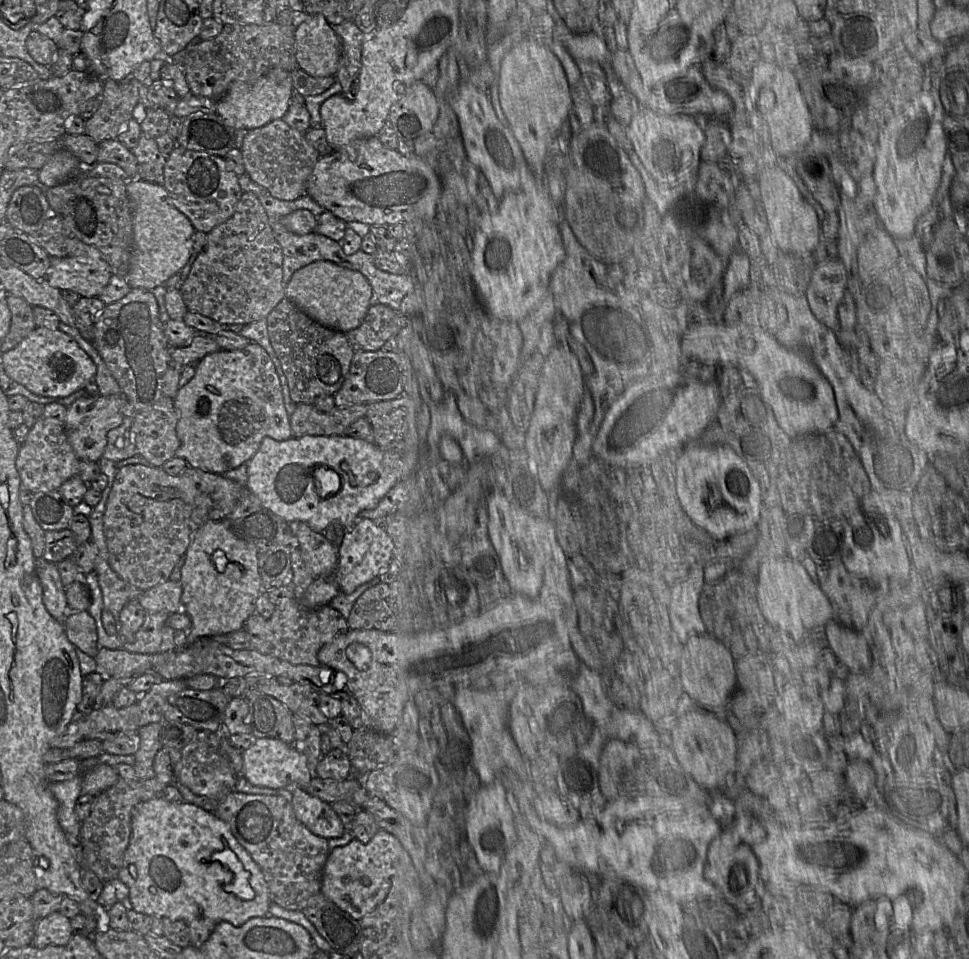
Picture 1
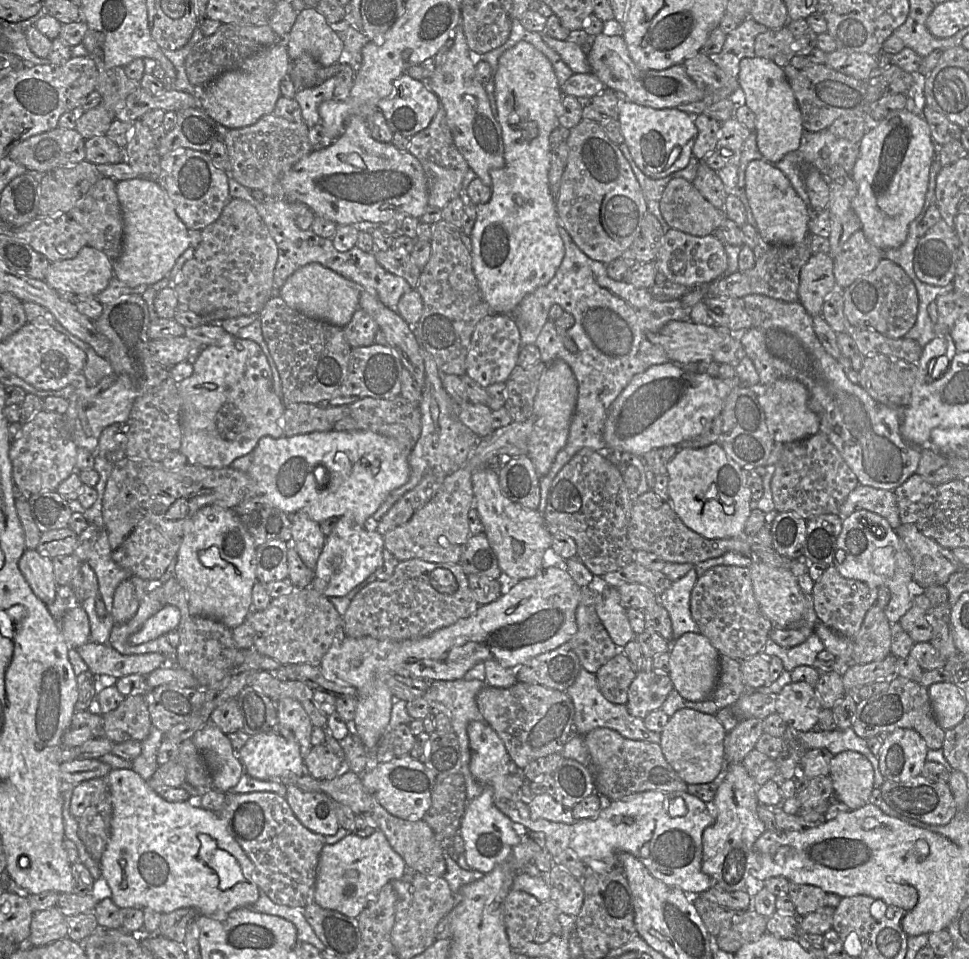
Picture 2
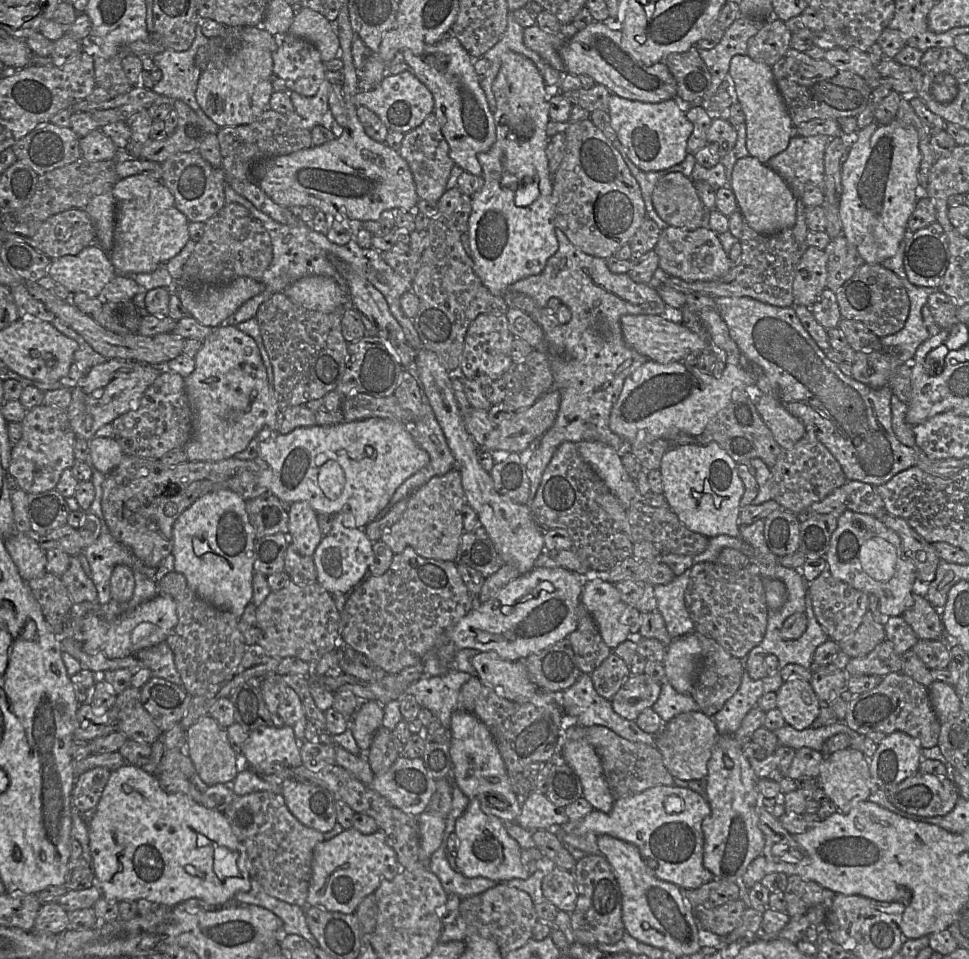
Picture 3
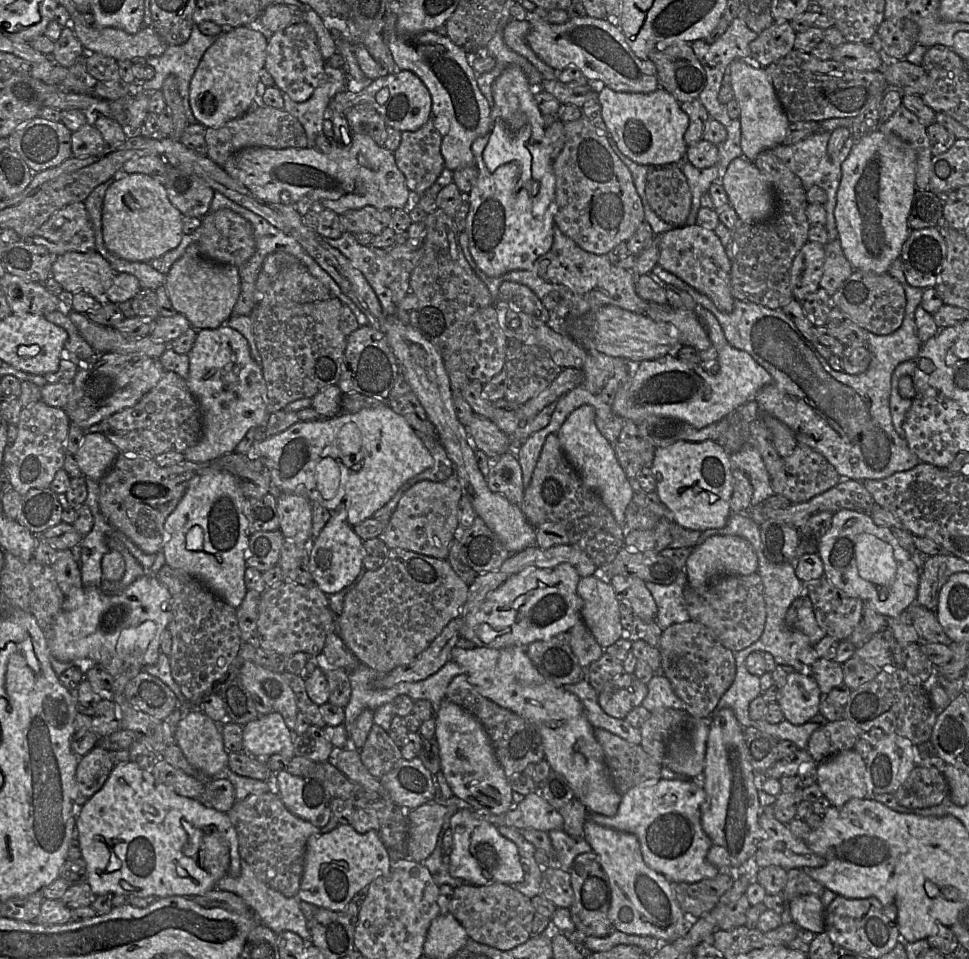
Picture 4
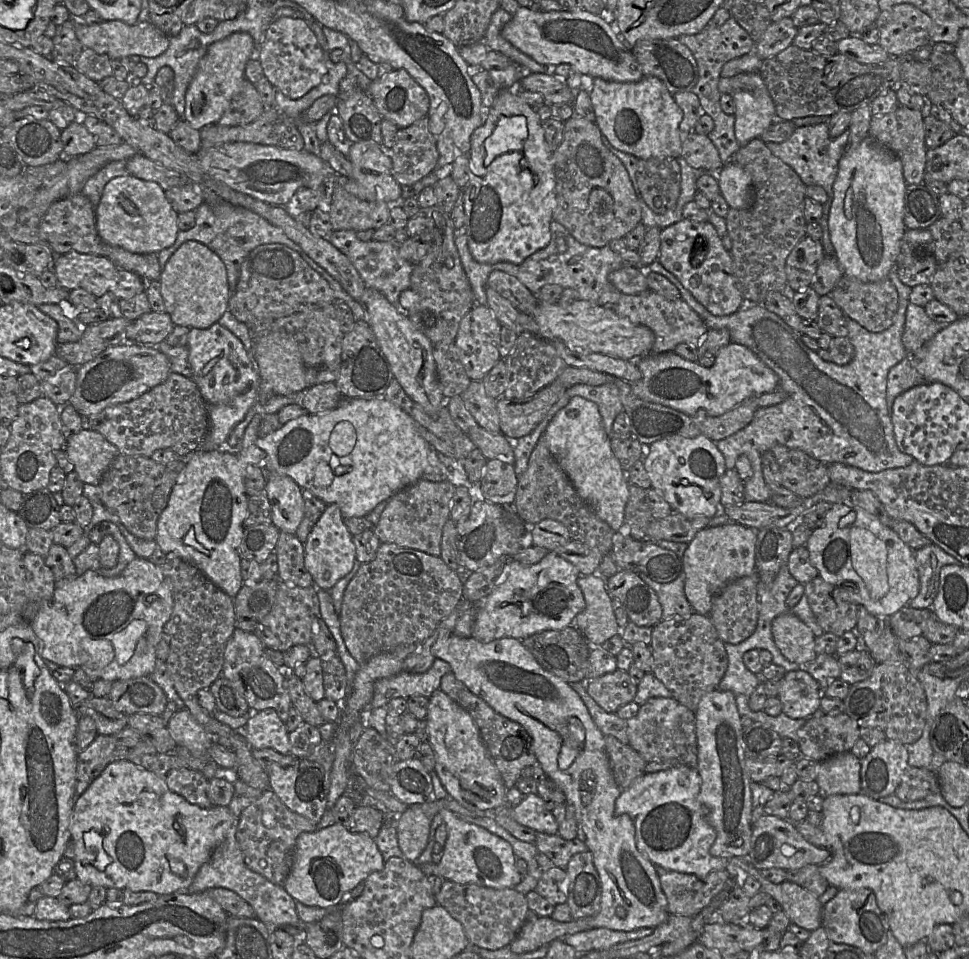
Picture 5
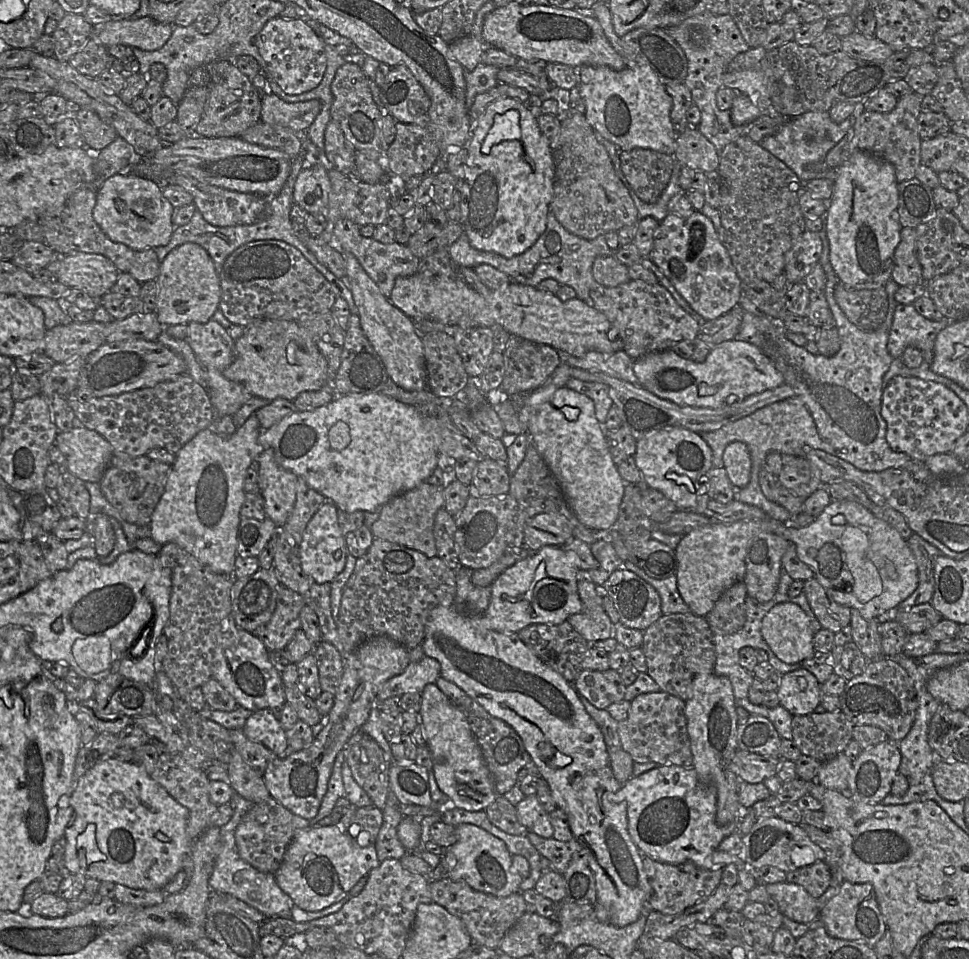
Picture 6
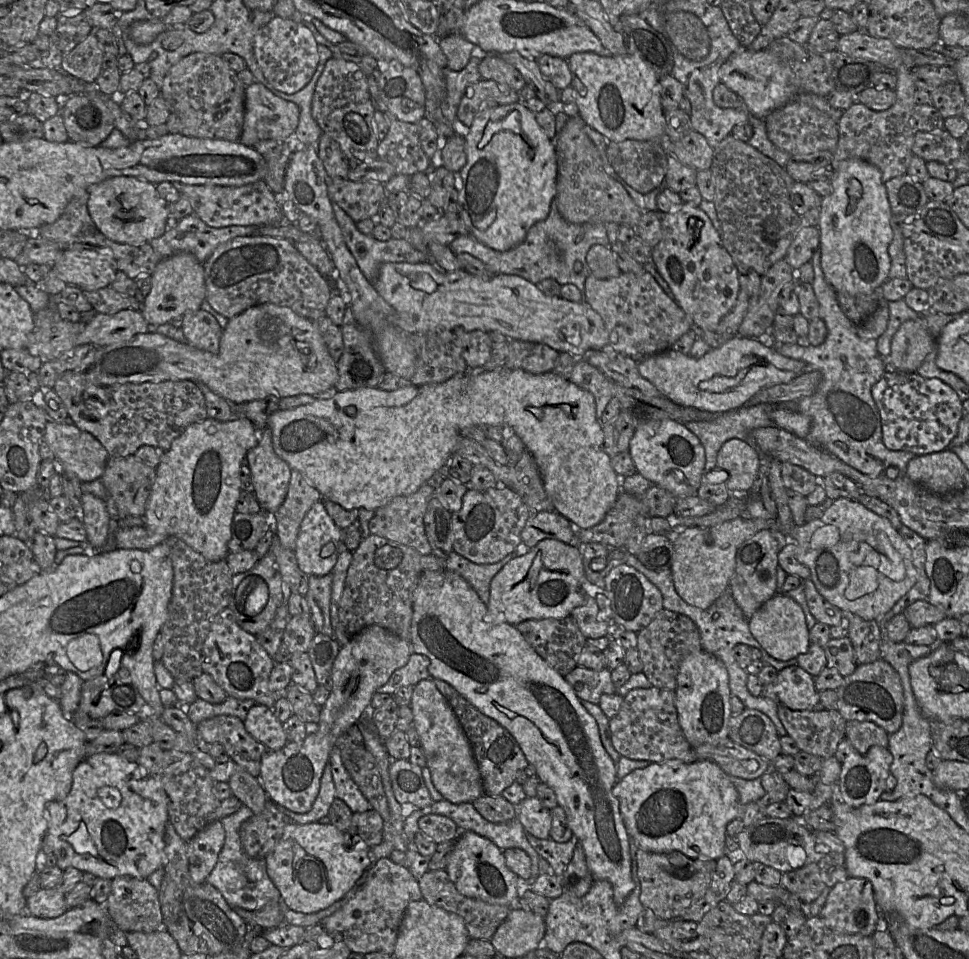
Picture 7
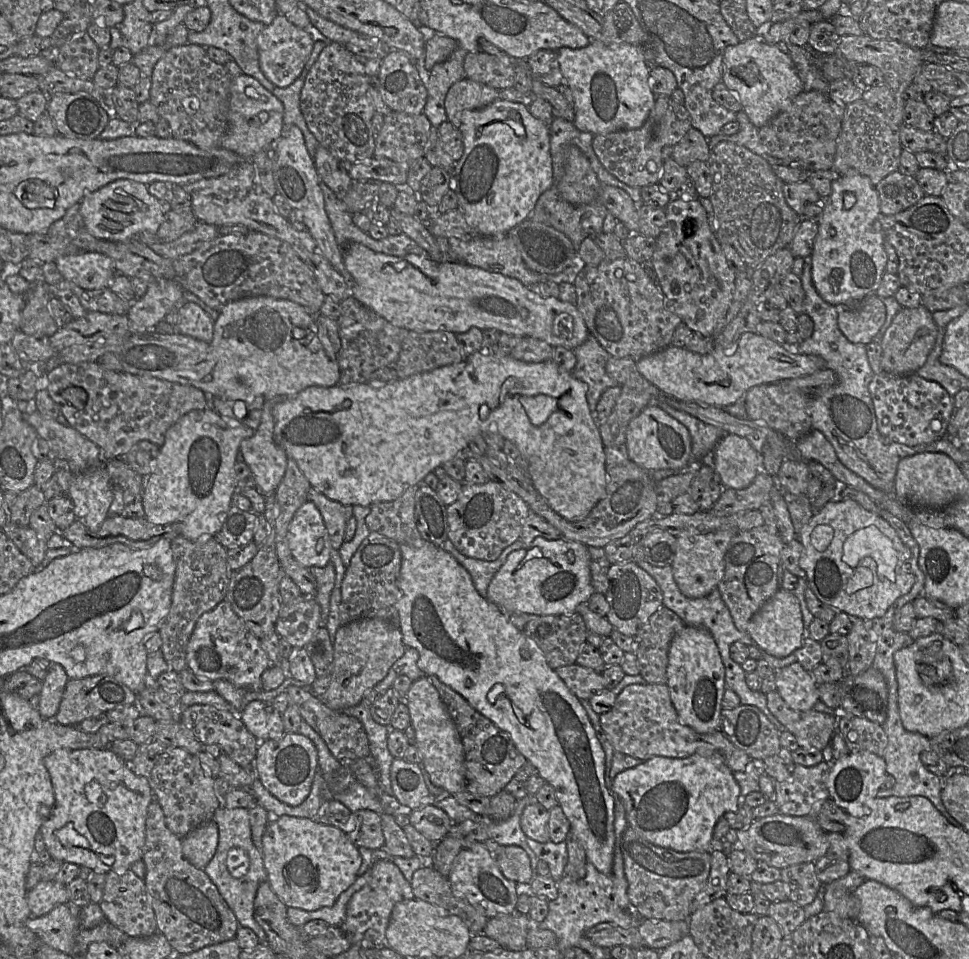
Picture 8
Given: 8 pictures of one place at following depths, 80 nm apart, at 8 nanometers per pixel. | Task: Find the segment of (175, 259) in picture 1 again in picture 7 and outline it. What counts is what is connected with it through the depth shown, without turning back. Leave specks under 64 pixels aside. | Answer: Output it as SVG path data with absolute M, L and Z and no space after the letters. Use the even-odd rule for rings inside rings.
M130 176L111 177L88 189L87 209L97 229L108 239L129 245L149 243L170 226L170 204L160 197L156 185Z

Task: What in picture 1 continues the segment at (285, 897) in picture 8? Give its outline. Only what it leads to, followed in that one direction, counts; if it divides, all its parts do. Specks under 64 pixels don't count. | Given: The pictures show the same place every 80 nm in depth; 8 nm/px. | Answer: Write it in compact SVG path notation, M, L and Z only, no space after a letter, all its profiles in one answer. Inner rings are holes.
M380 829L367 843L354 838L347 845L330 850L322 875L321 893L360 921L361 918L373 912L385 900L393 882L411 867L414 867L413 861L398 838L386 830Z

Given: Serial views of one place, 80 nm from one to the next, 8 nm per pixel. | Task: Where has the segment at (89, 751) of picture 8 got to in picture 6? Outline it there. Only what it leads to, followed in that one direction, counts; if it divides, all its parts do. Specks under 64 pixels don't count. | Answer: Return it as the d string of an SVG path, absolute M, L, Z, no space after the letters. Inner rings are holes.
M116 758L97 763L78 780L70 796L69 806L74 809L74 818L63 833L66 842L63 859L67 869L72 874L82 874L86 877L123 884L134 889L162 890L180 871L183 857L191 851L193 840L188 837L186 832L189 817L188 809L174 799L161 784L136 763L125 762Z

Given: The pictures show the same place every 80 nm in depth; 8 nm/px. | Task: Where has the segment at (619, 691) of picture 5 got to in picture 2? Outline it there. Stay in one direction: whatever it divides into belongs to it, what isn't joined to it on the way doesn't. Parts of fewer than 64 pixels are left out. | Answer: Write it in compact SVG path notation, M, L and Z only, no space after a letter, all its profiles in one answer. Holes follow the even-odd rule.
M638 672L628 689L627 710L632 716L644 719L650 712L661 709L673 689L669 674Z

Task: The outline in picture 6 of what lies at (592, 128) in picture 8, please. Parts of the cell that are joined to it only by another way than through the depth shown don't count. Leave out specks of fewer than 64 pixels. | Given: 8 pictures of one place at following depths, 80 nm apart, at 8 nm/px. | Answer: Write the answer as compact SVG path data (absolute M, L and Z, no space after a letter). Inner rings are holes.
M582 65L577 70L579 91L586 106L584 116L594 130L621 150L646 148L674 156L678 134L671 120L672 98L650 67L627 66L617 71L606 66Z

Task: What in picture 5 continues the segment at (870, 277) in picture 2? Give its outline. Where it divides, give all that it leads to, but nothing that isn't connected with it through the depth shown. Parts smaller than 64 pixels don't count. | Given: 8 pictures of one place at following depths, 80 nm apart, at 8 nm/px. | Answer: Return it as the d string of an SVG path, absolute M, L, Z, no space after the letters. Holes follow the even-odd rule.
M843 276L831 296L848 317L873 333L888 329L898 309L897 289L888 278L876 282L862 282L854 277Z

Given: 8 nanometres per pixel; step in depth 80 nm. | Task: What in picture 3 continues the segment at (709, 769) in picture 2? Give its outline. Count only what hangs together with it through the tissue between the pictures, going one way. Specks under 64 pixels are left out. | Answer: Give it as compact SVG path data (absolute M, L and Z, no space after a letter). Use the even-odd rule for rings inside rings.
M701 711L681 713L665 724L657 734L655 746L661 753L663 764L669 773L684 781L705 779L712 748L719 736L712 717Z

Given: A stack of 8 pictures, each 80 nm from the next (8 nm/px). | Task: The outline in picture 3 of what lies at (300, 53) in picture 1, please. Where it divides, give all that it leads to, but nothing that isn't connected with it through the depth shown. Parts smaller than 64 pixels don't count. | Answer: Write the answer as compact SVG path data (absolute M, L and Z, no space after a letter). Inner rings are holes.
M302 8L294 17L290 33L310 41L324 62L339 57L340 42L334 26L318 11Z

